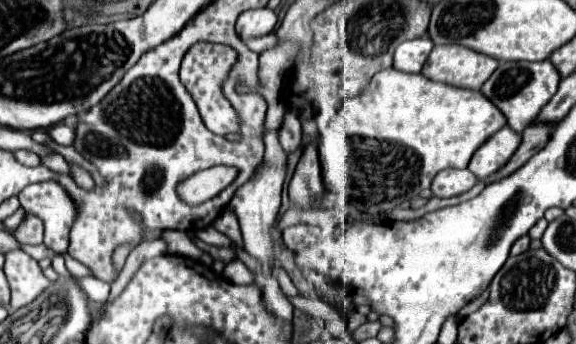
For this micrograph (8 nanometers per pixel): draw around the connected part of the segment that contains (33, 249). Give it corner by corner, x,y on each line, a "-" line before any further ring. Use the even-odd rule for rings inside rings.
20,243
20,249
22,249
24,253
28,253
30,257
34,257
36,261
40,261
40,259
44,259
44,257
52,257
52,255
54,255
46,245
22,245
22,243

